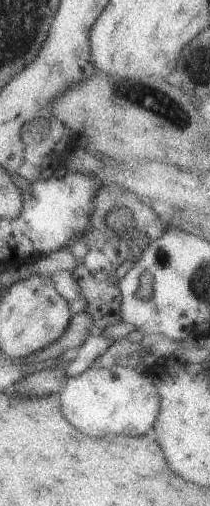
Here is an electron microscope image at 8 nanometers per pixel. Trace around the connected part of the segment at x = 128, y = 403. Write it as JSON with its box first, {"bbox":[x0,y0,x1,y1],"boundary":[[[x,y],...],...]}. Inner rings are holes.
{"bbox":[60,366,160,437],"boundary":[[[115,366],[113,368],[89,368],[80,373],[77,377],[68,379],[64,391],[60,394],[60,402],[63,415],[71,425],[75,425],[83,435],[93,435],[93,437],[103,437],[107,433],[115,435],[147,435],[153,433],[157,415],[160,409],[160,395],[151,373],[138,373],[135,368],[127,366]]]}

